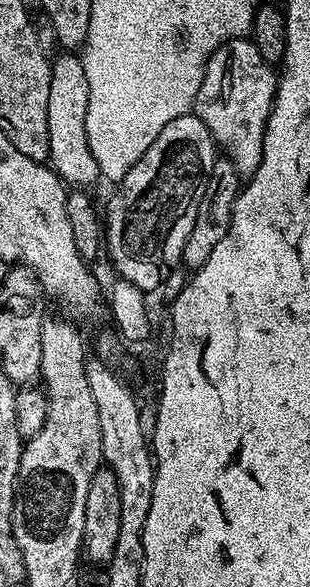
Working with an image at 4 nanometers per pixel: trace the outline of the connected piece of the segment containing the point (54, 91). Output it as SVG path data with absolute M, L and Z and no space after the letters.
M62 53L60 57L51 62L50 96L49 106L47 107L47 131L49 132L50 151L49 164L58 177L67 186L76 189L88 189L96 181L99 182L100 168L97 160L94 159L90 151L89 140L86 139L86 108L89 107L89 84L86 78L86 71L83 60L74 53Z

